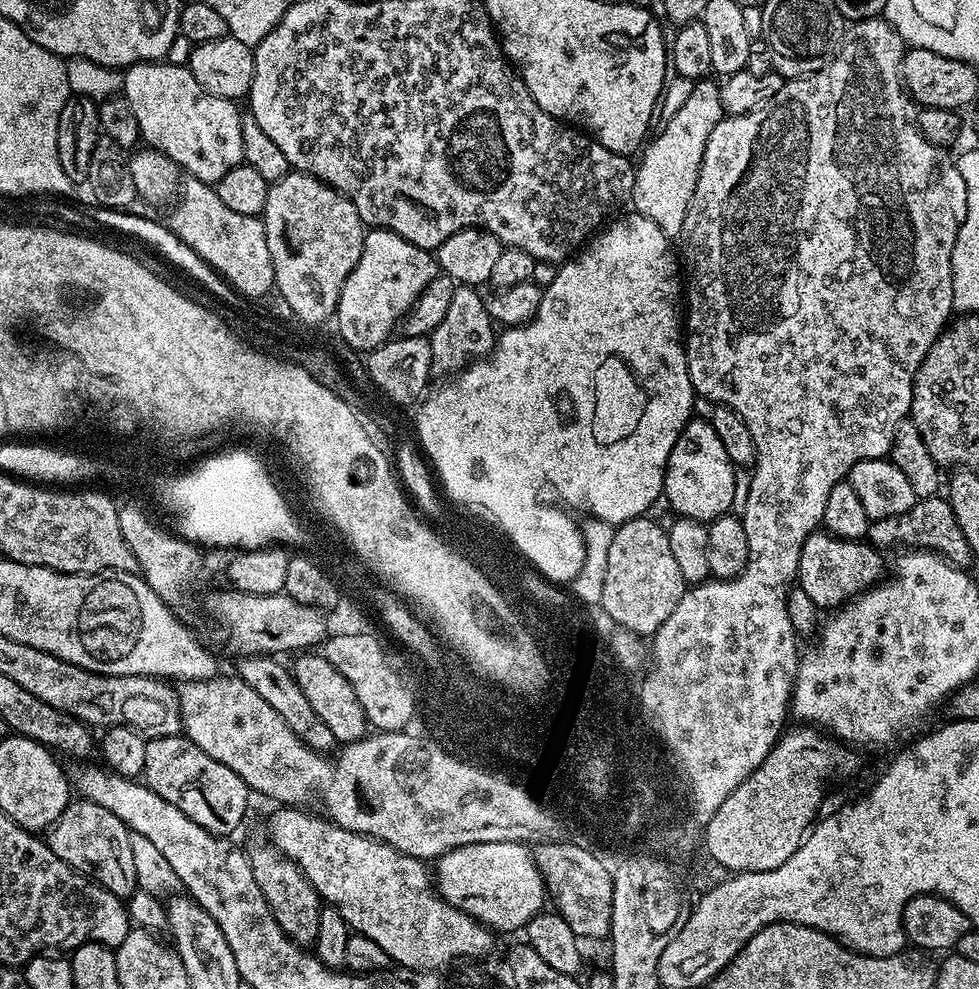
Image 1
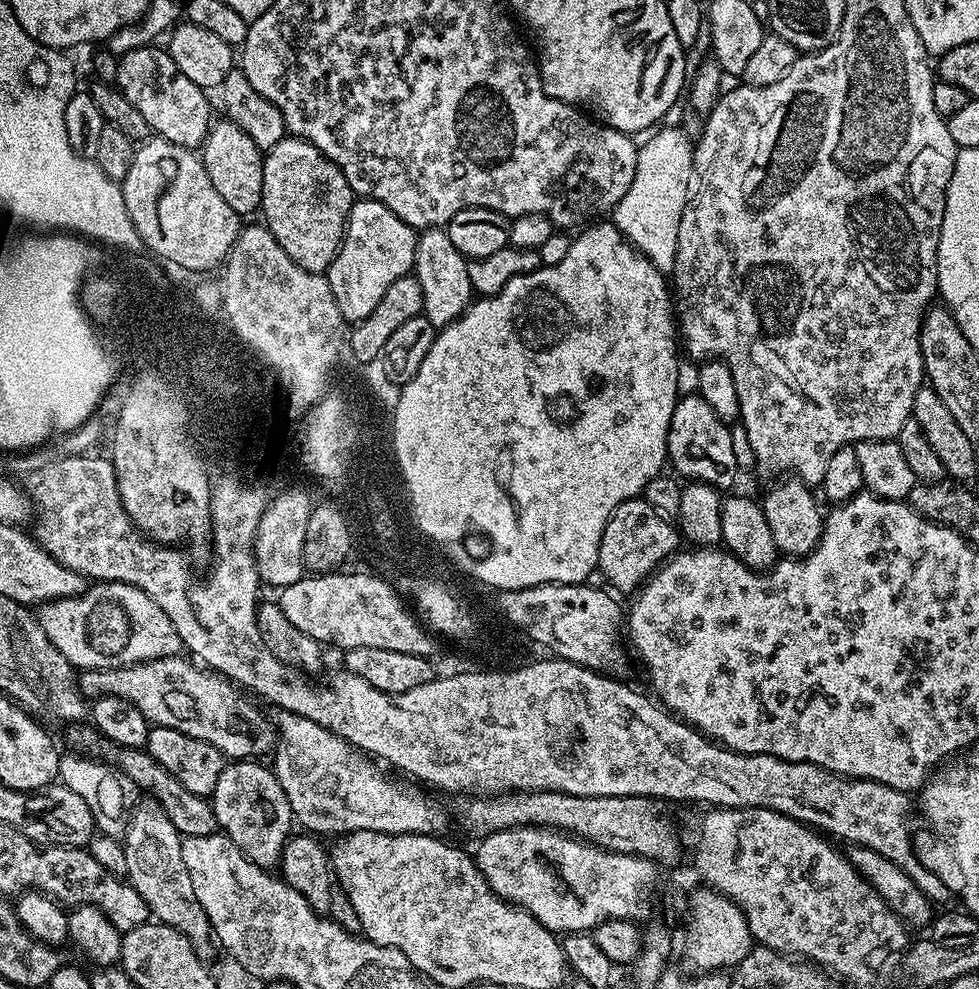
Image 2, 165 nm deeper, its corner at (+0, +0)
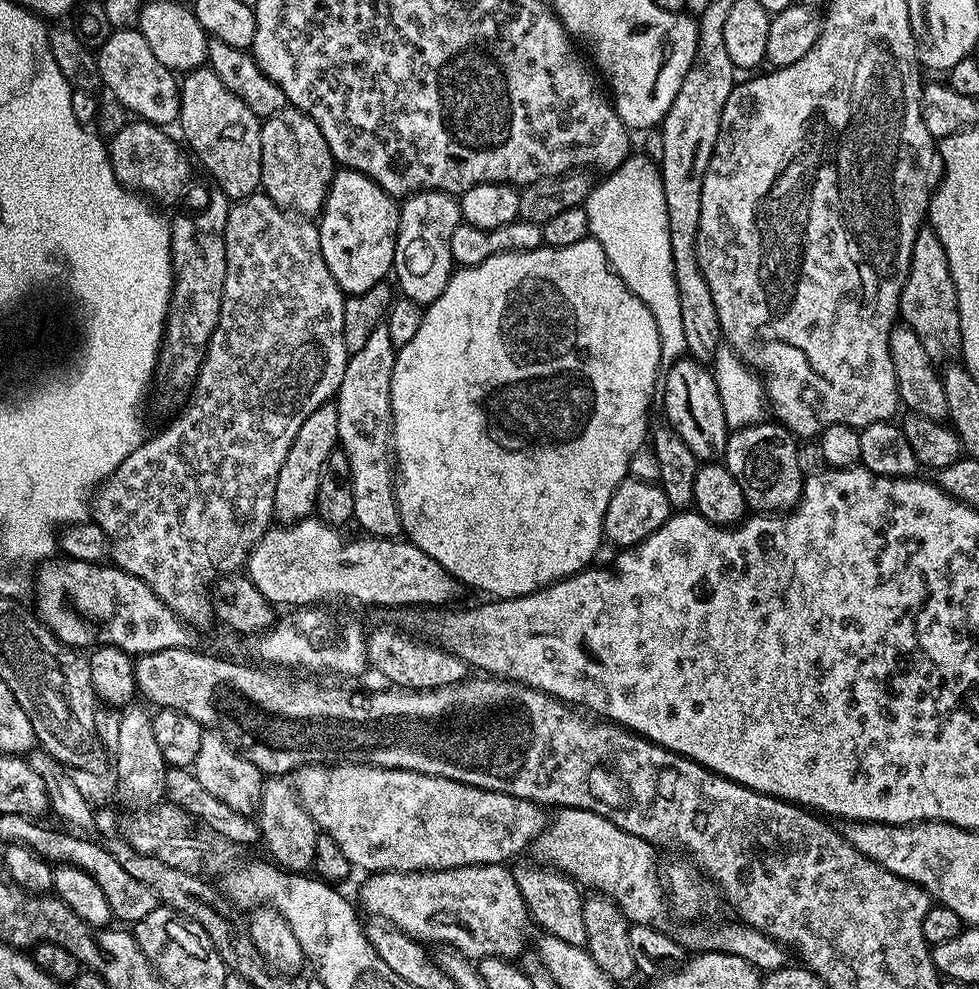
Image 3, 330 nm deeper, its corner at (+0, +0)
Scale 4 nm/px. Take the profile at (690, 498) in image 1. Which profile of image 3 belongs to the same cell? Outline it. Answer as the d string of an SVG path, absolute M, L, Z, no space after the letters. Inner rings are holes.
M685 358L667 369L662 376L662 396L667 423L676 431L678 438L690 446L697 461L716 462L724 455L724 447L730 435L723 414L718 386L713 373L699 360Z

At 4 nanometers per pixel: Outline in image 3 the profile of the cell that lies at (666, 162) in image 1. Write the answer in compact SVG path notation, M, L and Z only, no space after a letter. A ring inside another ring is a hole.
M629 155L627 160L623 160L617 168L613 168L611 172L603 177L604 181L597 183L589 192L582 207L585 210L586 218L588 219L588 236L598 242L598 246L602 246L602 250L608 259L608 265L616 271L618 278L622 278L622 282L626 282L626 286L634 293L642 303L646 306L646 310L653 315L653 320L657 326L658 350L660 351L660 366L661 369L667 370L673 368L677 362L685 359L686 356L686 337L682 326L682 314L680 313L678 303L678 286L674 282L674 254L670 254L670 218L666 218L666 194L662 190L662 178L660 177L660 169L657 161L652 160L648 156Z

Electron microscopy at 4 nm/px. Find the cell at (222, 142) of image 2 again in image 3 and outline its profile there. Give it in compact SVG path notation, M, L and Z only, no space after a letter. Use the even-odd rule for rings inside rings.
M210 67L196 68L192 72L187 73L179 81L180 85L180 119L178 128L184 131L183 143L190 149L191 155L200 159L200 164L206 171L212 175L212 180L219 191L228 195L229 201L235 202L244 200L247 196L253 196L255 192L261 191L260 179L262 178L262 134L260 126L261 117L254 114L254 110L250 110L250 106L246 106L246 102L242 102L242 98L238 98L238 94L230 94L230 90L226 90L226 85L222 82L222 78L218 78L218 74L214 74L214 70Z

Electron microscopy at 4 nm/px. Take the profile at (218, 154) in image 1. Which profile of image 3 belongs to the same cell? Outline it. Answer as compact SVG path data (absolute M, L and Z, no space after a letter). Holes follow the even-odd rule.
M139 27L118 28L96 52L98 80L109 88L133 117L157 126L175 125L180 119L180 85L177 73L172 72L150 50L150 42L140 33Z

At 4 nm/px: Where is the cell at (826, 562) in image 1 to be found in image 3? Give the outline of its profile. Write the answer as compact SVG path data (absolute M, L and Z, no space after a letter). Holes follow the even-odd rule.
M761 422L735 429L729 435L722 462L734 474L734 482L742 486L744 501L756 514L783 514L800 501L804 489L805 469L800 469L797 437L779 422Z

